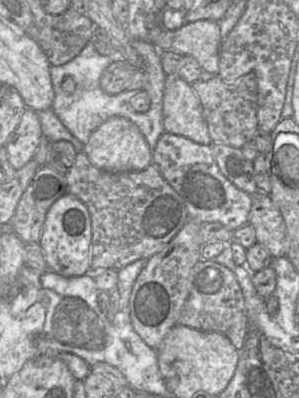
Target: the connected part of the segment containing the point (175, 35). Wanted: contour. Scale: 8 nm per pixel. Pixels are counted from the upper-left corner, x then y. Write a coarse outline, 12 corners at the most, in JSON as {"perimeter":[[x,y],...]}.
{"perimeter":[[218,21],[157,25],[148,40],[159,50],[193,56],[219,72]]}

